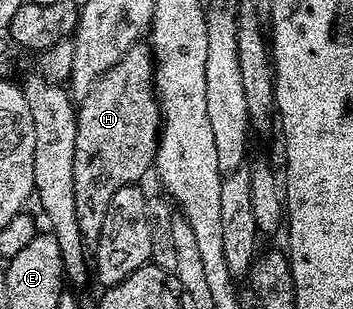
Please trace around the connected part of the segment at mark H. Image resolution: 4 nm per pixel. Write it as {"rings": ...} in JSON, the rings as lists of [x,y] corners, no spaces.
{"rings":[[[137,42],[125,53],[123,57],[108,70],[89,90],[88,96],[79,101],[78,107],[78,127],[76,128],[76,156],[74,157],[74,171],[72,172],[72,188],[76,188],[76,220],[80,220],[80,232],[82,239],[88,244],[97,243],[100,236],[100,228],[104,228],[104,216],[108,216],[108,204],[112,204],[112,196],[120,192],[120,188],[133,186],[141,183],[142,177],[146,173],[151,173],[154,165],[154,158],[158,154],[158,135],[162,128],[162,112],[159,108],[158,97],[154,92],[154,62],[153,51],[144,42]]]}

